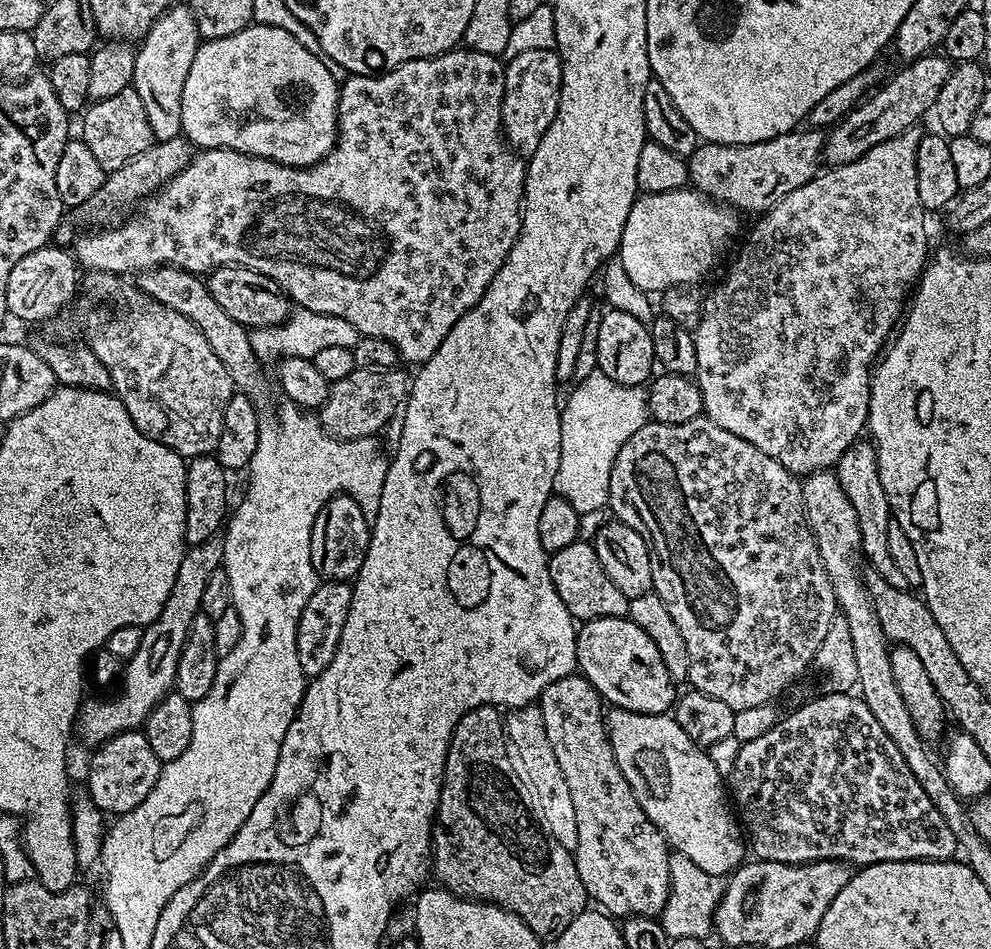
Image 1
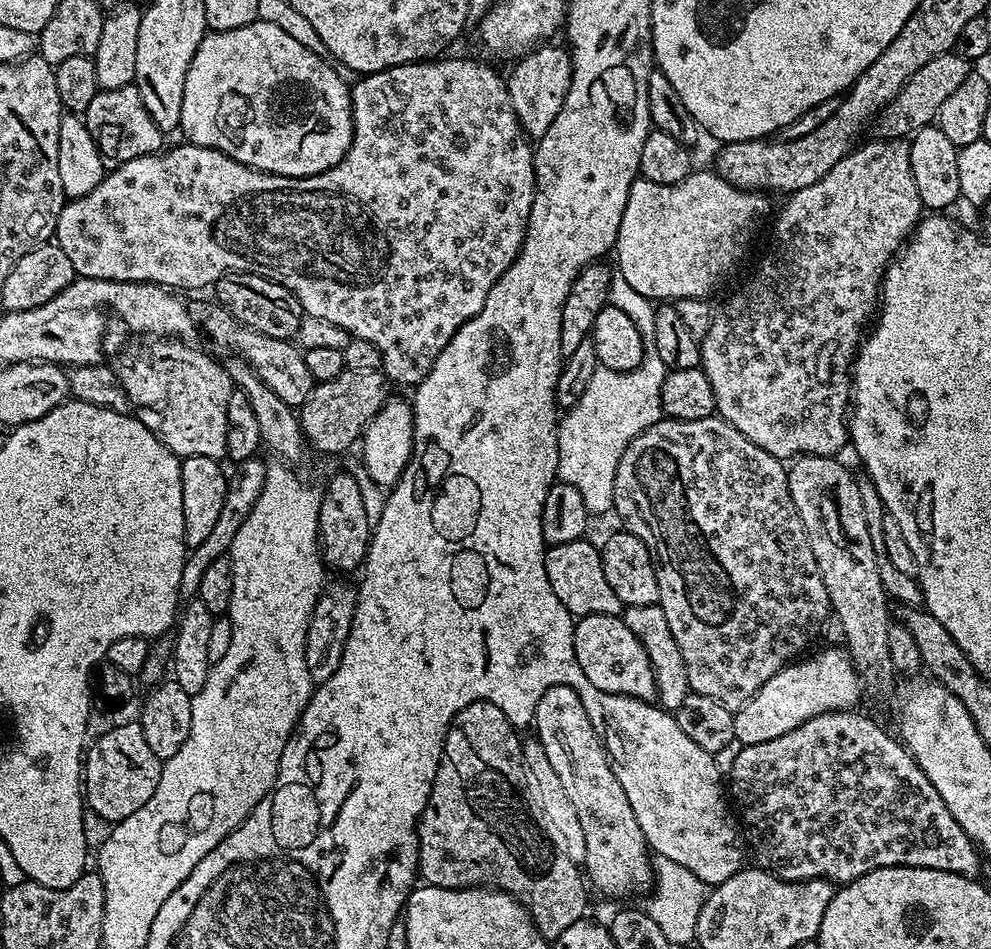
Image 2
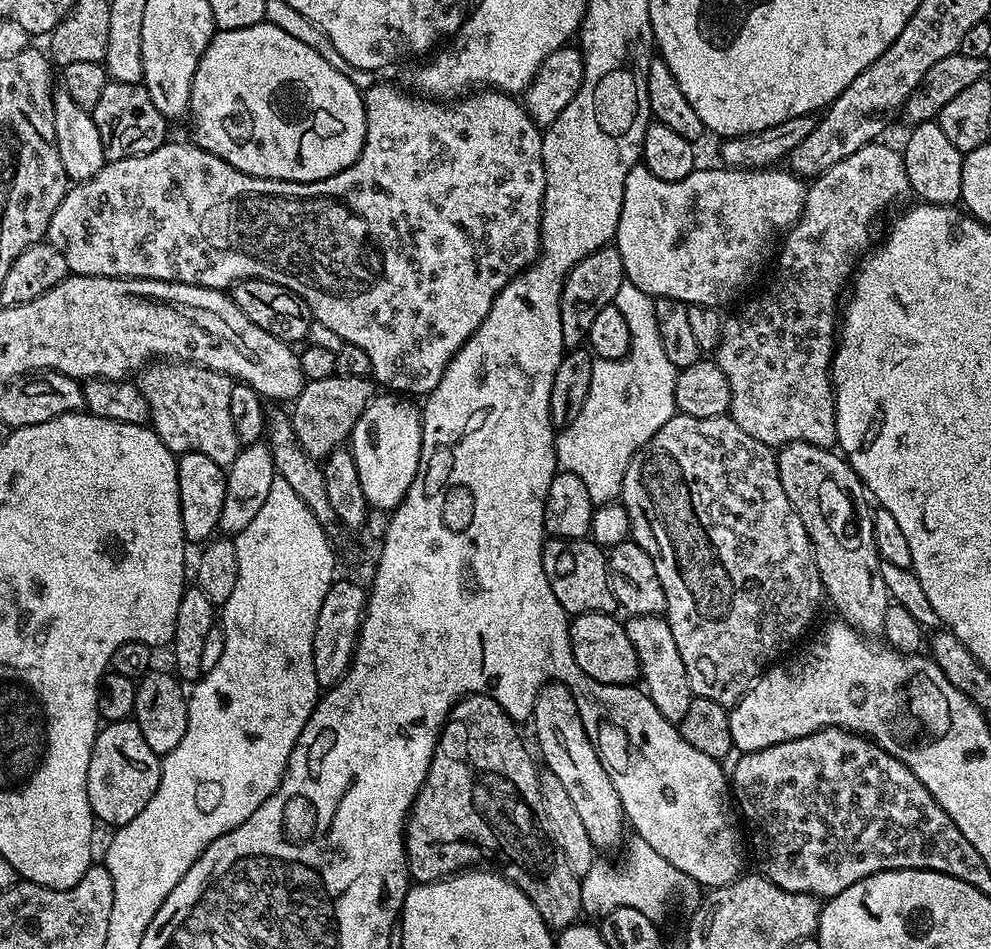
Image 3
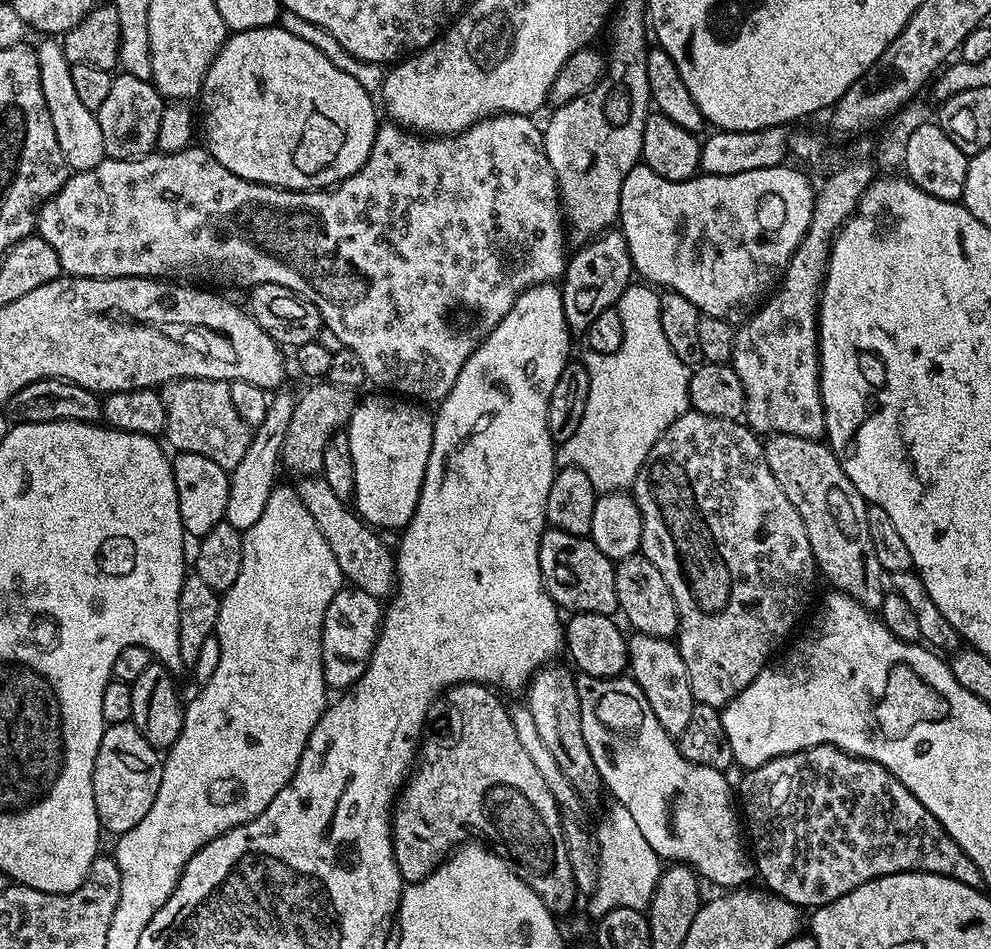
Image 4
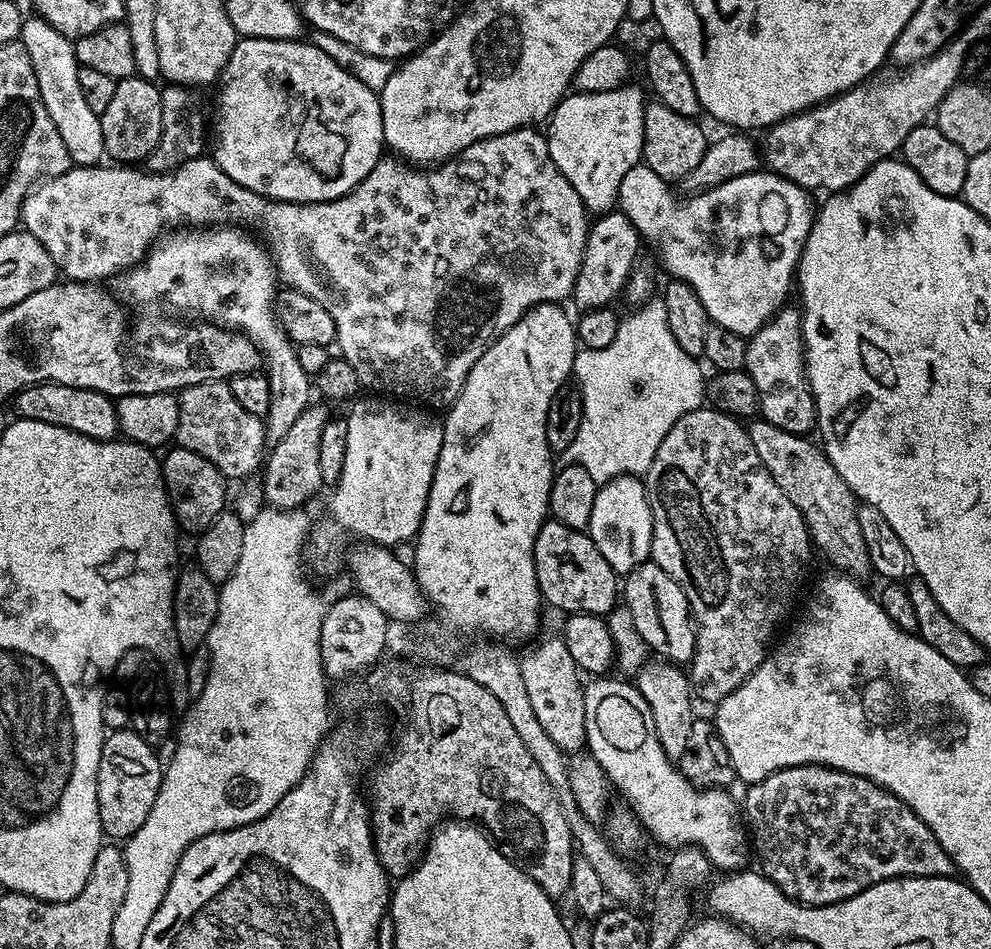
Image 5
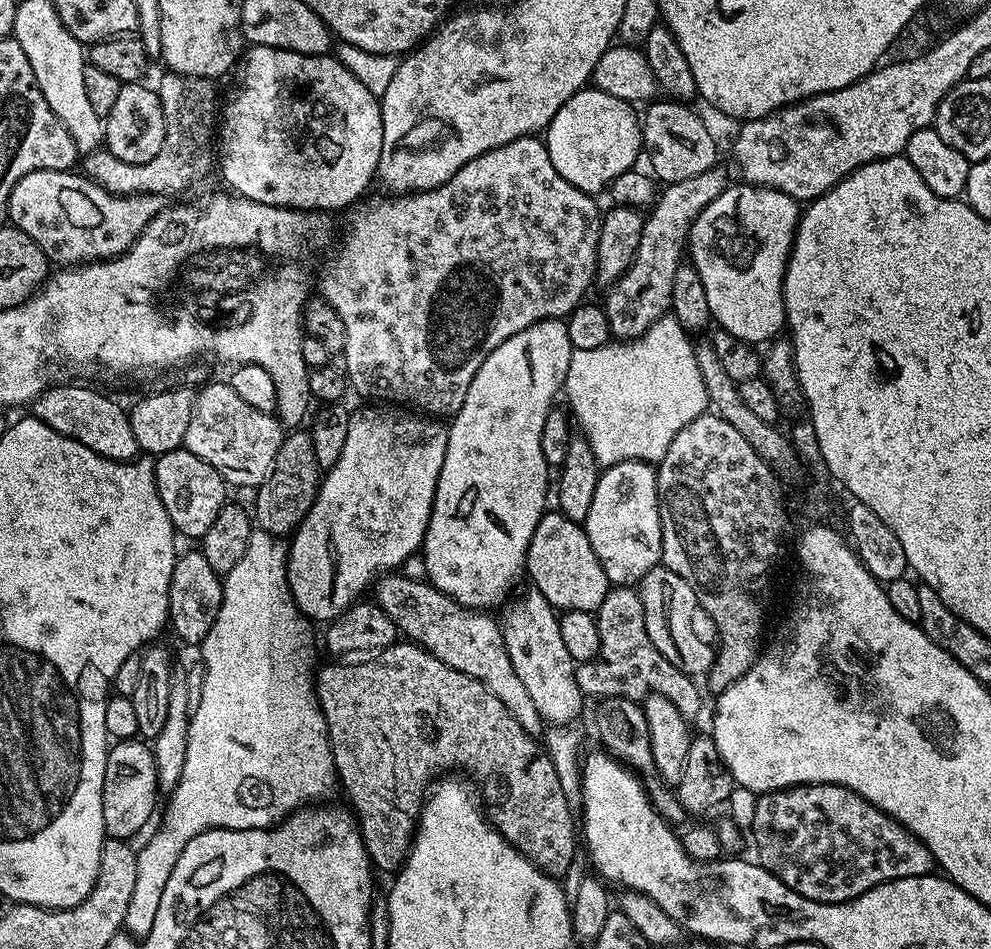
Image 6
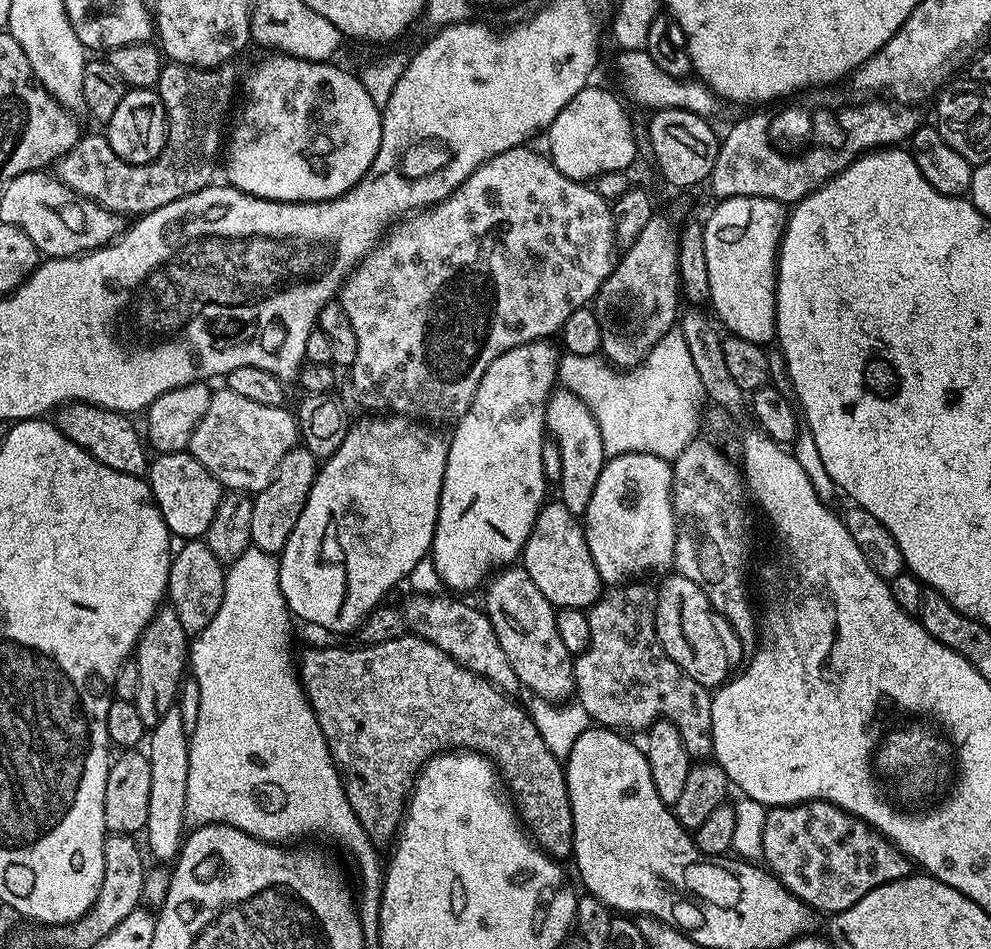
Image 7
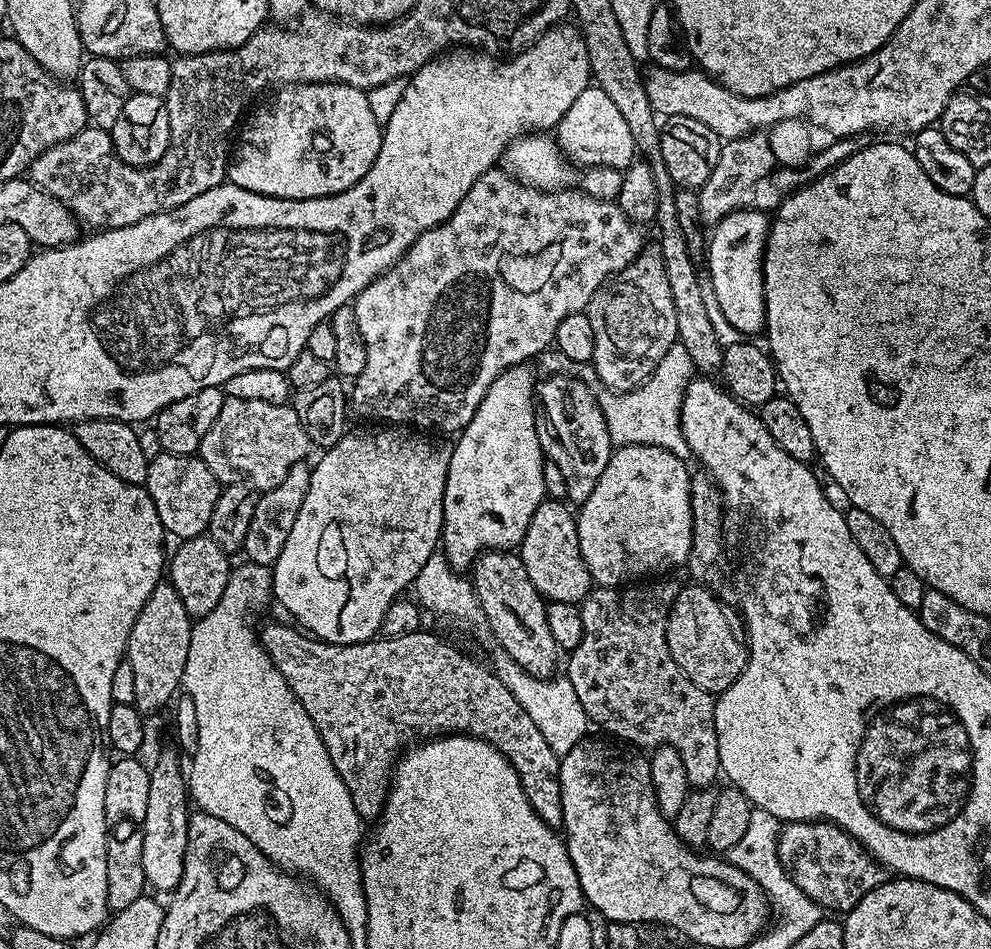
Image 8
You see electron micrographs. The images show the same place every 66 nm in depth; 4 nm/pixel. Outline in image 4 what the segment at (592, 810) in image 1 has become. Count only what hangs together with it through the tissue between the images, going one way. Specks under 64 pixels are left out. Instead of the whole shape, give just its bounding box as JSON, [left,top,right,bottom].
[526,662,602,798]

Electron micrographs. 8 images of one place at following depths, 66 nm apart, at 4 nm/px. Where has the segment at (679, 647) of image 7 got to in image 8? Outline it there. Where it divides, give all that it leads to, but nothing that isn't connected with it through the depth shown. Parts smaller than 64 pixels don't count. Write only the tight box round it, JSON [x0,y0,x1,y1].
[666,586,748,694]

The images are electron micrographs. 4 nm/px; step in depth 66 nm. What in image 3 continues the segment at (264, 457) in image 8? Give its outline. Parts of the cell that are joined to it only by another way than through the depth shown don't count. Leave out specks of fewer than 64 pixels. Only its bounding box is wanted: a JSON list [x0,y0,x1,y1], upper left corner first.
[138,362,242,466]

